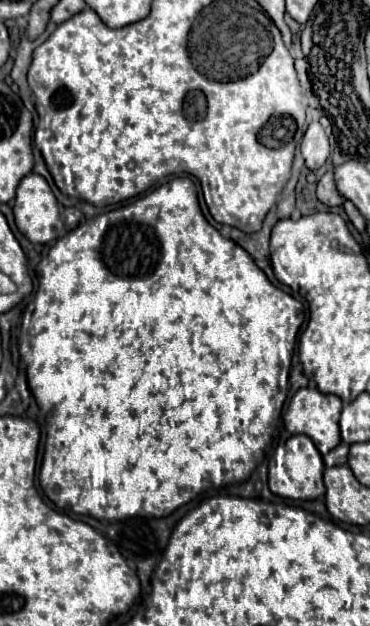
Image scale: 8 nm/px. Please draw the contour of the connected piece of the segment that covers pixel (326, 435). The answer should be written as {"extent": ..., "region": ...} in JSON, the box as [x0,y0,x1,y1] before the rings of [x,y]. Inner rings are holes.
{"extent":[283,386,341,454],"region":[[[309,386],[309,388],[301,388],[289,402],[289,408],[283,416],[285,428],[291,434],[305,434],[313,440],[313,444],[317,446],[317,450],[321,454],[327,454],[329,450],[333,450],[335,446],[341,444],[341,434],[339,434],[339,416],[341,416],[341,400],[333,394],[321,394],[317,388]]]}

